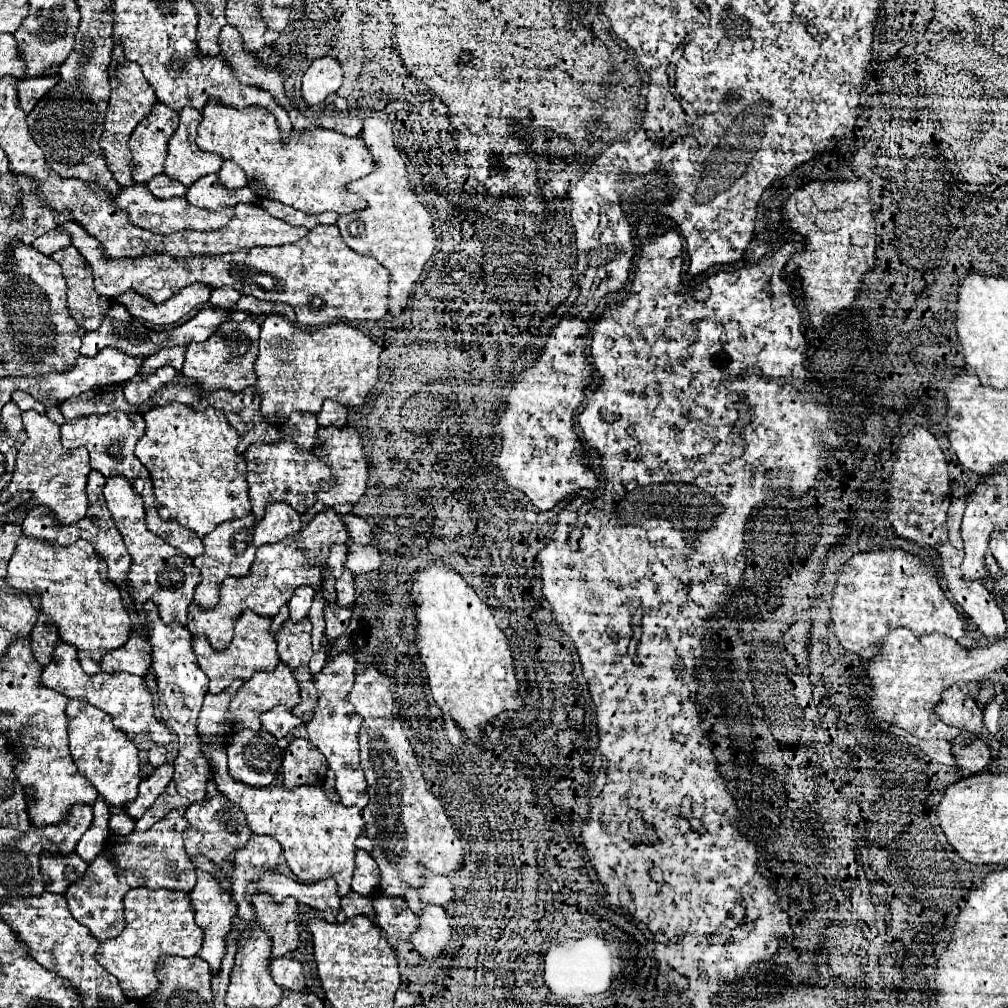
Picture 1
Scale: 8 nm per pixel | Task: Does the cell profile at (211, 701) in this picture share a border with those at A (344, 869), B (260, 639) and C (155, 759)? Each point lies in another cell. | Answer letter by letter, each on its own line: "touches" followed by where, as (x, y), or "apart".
A: touches (213, 742)
B: touches (224, 688)
C: apart

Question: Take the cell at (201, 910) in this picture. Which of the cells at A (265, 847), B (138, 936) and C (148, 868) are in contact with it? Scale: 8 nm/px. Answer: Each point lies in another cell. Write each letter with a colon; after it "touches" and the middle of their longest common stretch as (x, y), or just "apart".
A: touches (233, 900)
B: touches (196, 924)
C: touches (196, 880)

